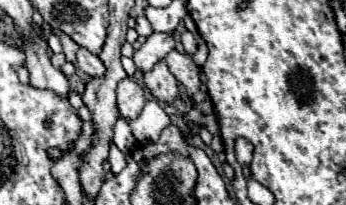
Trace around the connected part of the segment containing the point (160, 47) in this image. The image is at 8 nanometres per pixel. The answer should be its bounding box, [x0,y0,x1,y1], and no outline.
[134,33,176,73]

